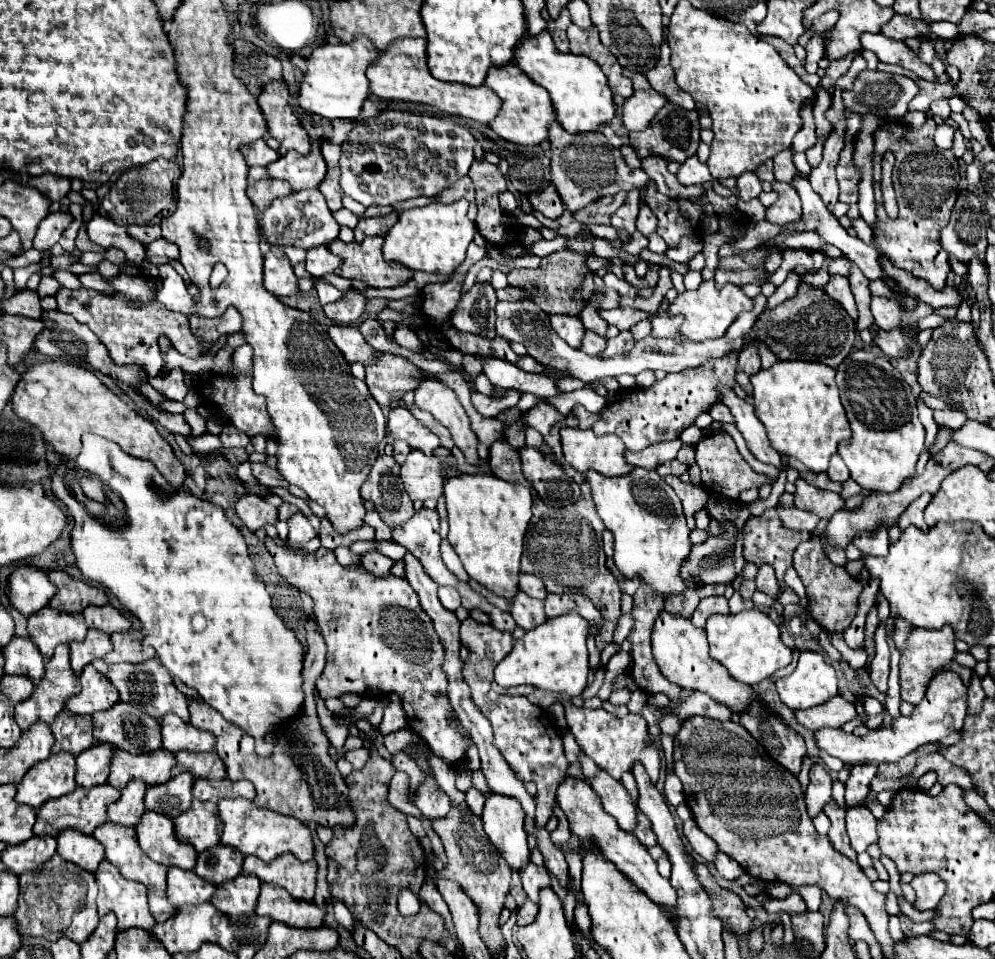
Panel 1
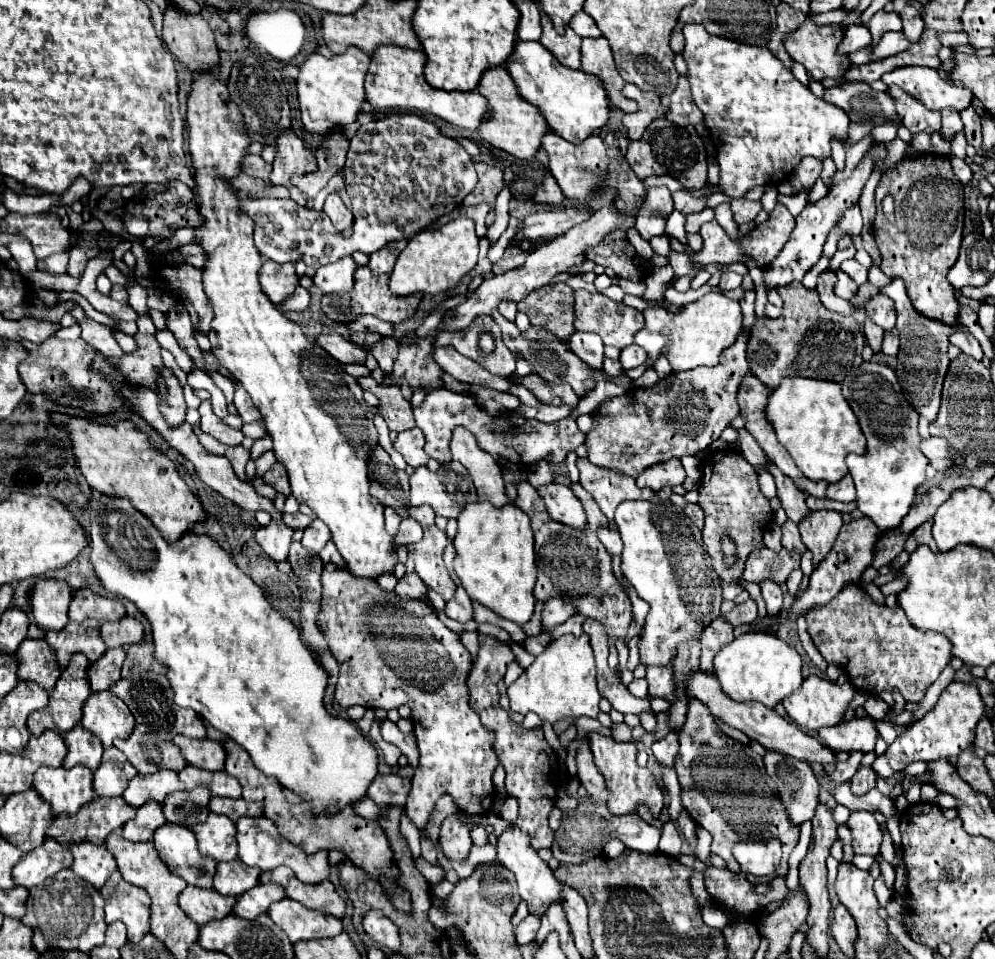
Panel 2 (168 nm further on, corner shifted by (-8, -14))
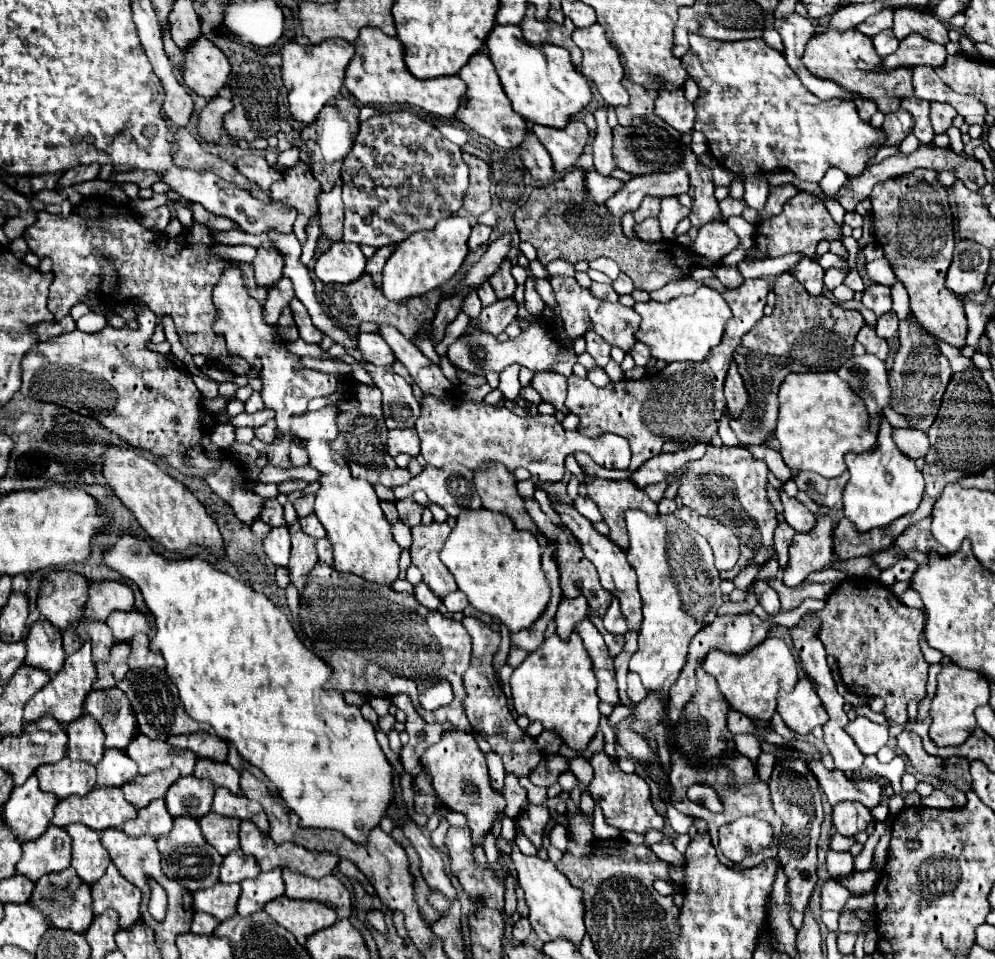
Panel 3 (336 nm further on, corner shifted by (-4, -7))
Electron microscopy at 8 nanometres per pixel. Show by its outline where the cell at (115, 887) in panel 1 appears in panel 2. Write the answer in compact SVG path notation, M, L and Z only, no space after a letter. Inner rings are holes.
M115 871L101 887L105 899L105 921L123 921L127 925L127 939L139 943L149 933L151 921L151 899L145 889L123 881L121 873Z

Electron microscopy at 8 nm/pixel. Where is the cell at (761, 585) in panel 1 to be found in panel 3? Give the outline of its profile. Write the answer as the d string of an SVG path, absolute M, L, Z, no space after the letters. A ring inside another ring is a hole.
M761 580L761 582L755 584L755 596L757 596L759 604L765 608L767 614L777 614L777 612L781 610L781 604L779 604L779 596L777 596L777 592L775 592L765 580Z

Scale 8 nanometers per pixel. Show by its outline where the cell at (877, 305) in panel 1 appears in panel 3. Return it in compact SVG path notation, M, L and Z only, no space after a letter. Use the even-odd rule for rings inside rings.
M871 284L863 292L863 306L873 310L877 316L883 316L891 310L891 290L881 284Z

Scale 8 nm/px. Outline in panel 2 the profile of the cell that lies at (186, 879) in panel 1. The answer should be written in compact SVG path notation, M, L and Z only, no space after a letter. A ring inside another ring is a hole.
M187 885L179 895L181 909L199 925L205 925L209 919L223 919L233 911L235 897L219 895L213 889L201 889Z

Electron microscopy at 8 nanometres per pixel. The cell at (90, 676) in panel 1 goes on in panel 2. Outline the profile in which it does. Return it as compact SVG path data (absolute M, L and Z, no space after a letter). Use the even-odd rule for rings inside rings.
M111 691L93 693L83 707L81 725L97 735L103 747L111 747L113 739L125 739L135 727L129 707Z

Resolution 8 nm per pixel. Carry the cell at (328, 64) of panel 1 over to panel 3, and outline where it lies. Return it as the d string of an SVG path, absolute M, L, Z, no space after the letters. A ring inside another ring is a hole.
M333 38L333 40L325 40L319 46L301 46L297 42L287 42L281 48L281 78L285 88L289 90L287 94L287 102L289 102L289 112L297 122L303 124L311 124L319 110L325 106L327 100L331 100L333 96L339 94L341 86L343 86L343 76L345 76L345 64L349 64L349 60L353 58L353 44L341 40L341 38Z

